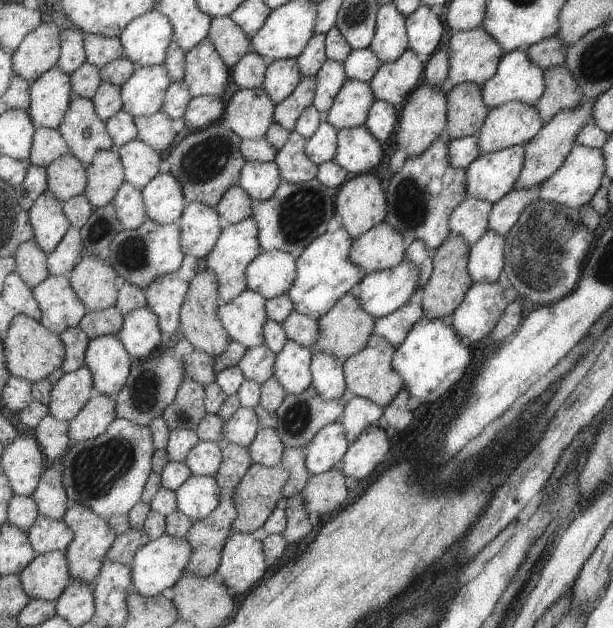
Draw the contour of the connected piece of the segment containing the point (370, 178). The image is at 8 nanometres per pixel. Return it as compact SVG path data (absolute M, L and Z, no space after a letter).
M360 174L351 176L350 179L339 189L336 196L336 214L342 218L342 228L359 238L373 227L380 225L386 220L389 210L388 191L381 186L381 179L373 174Z

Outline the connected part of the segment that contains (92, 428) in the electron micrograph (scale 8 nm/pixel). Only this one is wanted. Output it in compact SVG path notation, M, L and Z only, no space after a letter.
M94 393L81 414L69 421L69 434L74 443L94 439L101 436L117 418L115 398Z

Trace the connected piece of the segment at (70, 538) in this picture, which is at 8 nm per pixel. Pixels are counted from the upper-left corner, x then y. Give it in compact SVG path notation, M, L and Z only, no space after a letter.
M41 515L35 526L28 530L28 536L35 552L42 555L55 550L66 551L74 541L76 531L65 522L65 518L57 520Z

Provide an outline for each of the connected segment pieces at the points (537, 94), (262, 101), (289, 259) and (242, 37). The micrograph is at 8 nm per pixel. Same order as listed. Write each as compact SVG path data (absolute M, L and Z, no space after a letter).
M515 50L501 59L497 74L483 85L485 102L494 109L519 100L536 106L545 94L545 69L537 66L527 54L529 50Z
M265 88L240 89L229 99L221 122L243 139L265 138L276 120L276 108Z
M282 250L264 252L248 266L249 289L274 299L287 294L297 280L297 257Z
M231 17L213 18L209 38L216 44L229 68L252 52L252 38Z

